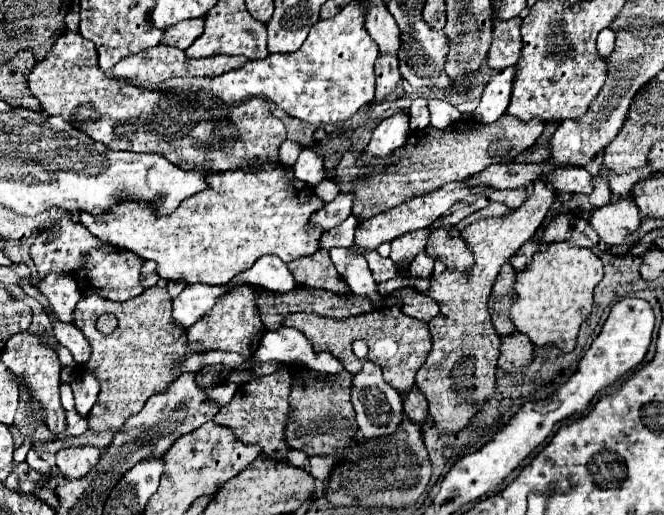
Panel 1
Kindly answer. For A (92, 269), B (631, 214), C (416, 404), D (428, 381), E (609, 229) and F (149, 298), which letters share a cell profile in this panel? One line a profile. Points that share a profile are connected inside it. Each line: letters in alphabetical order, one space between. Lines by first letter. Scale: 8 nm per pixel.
A
B E
C
D
F

